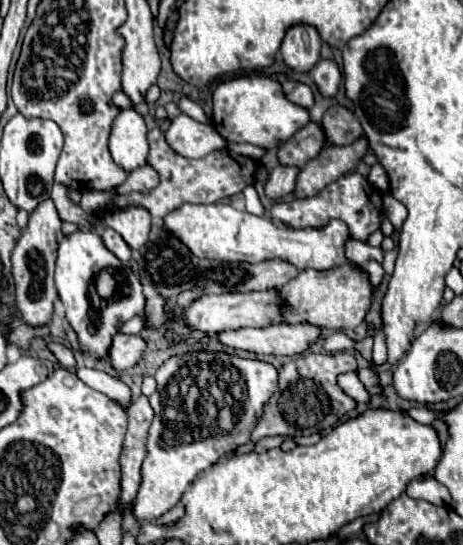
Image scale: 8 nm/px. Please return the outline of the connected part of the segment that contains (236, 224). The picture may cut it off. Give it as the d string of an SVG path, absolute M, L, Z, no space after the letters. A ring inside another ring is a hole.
M183 204L165 216L165 228L181 238L197 258L207 260L257 264L277 258L297 266L297 270L331 270L343 264L353 264L345 256L345 244L351 236L341 220L329 220L321 228L293 230L271 222L269 216L239 212L229 204Z

